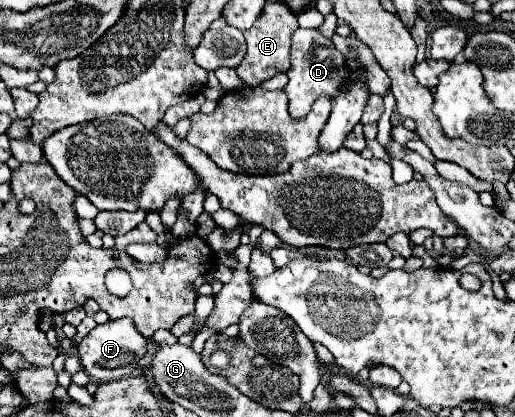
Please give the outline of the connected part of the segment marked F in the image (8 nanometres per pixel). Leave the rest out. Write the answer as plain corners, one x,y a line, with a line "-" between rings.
109,319
103,325
97,325
81,343
79,343
79,359
83,363
83,369
89,373
89,377
95,383
103,381
115,381
131,375
139,369
139,359
147,351
147,339
137,331
133,319

